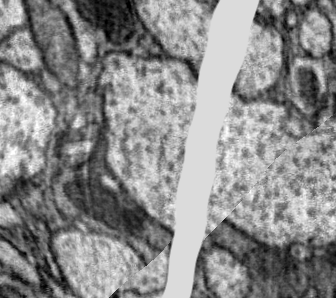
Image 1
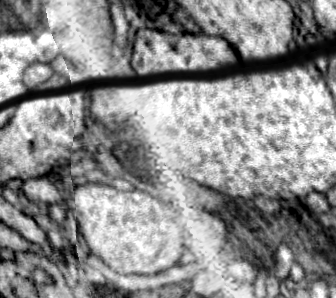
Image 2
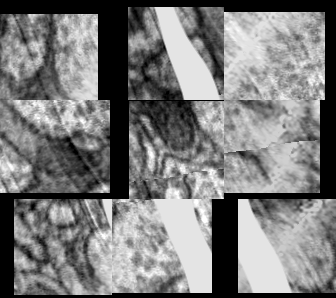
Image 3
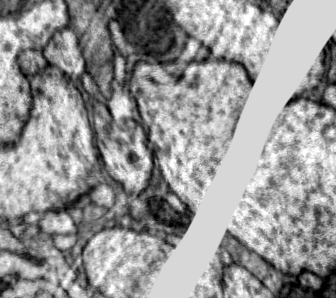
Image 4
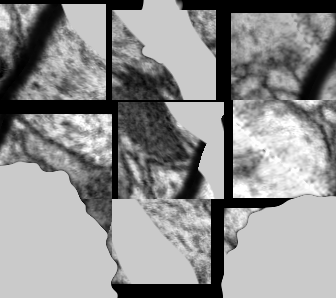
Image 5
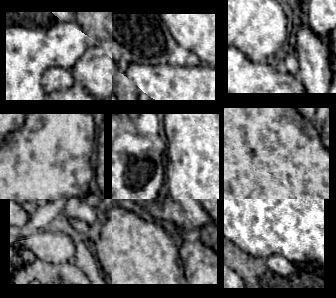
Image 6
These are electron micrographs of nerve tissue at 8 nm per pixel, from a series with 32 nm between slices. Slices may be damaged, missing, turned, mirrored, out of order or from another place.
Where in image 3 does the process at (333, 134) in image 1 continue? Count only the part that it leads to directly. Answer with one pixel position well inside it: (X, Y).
(280, 58)

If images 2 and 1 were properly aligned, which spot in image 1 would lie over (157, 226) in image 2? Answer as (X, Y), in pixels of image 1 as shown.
(126, 271)

